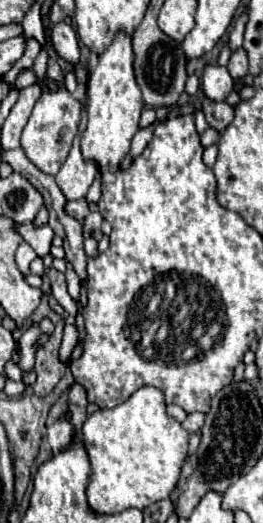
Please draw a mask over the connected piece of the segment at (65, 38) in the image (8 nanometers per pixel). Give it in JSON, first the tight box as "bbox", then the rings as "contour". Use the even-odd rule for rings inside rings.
{"bbox":[52,22,80,66],"contour":[[[58,22],[52,28],[52,42],[56,52],[70,62],[72,66],[78,66],[80,62],[80,46],[78,46],[78,36],[76,32],[66,24],[66,22]]]}

